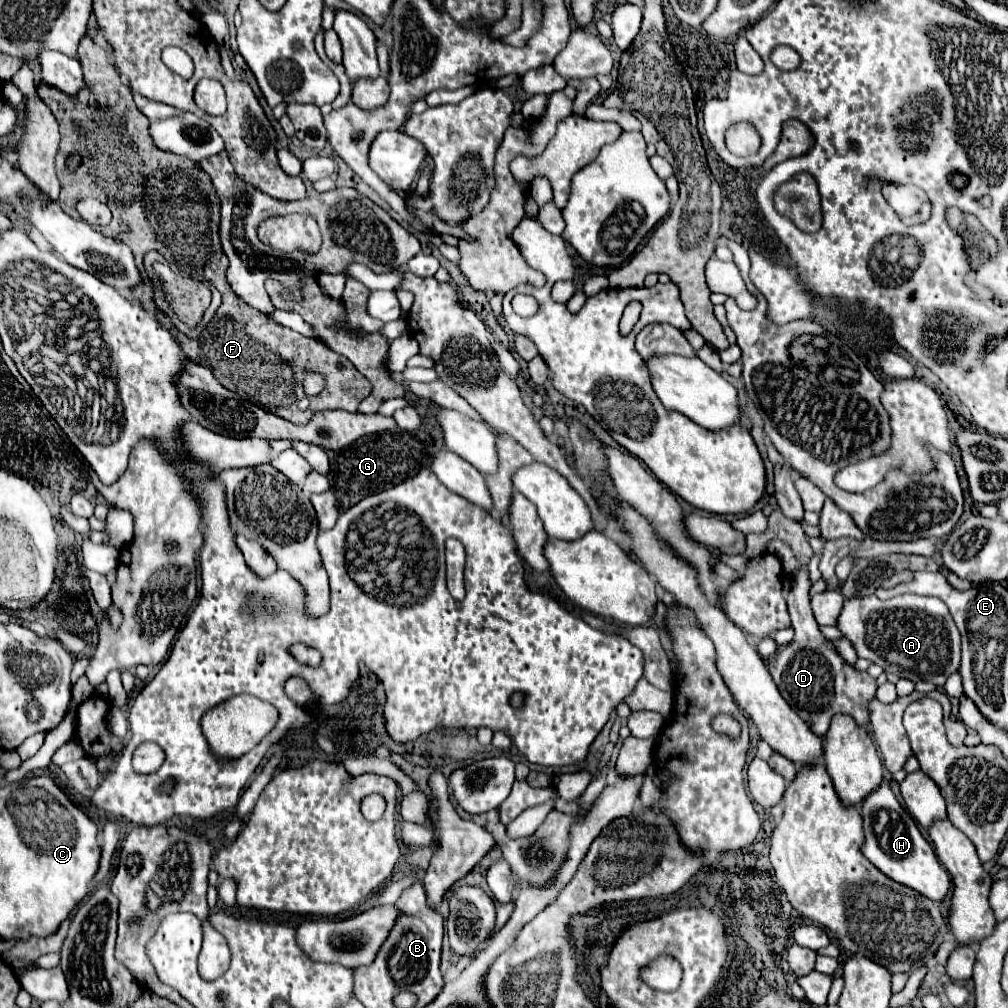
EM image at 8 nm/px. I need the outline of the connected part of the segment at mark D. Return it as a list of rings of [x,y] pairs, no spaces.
[[[799,565],[793,573],[791,591],[787,593],[787,609],[791,615],[791,625],[795,629],[795,639],[789,645],[779,647],[775,657],[769,657],[769,673],[785,701],[821,739],[829,731],[831,719],[837,713],[851,715],[859,727],[869,729],[869,701],[875,697],[877,683],[867,673],[859,673],[851,665],[847,665],[833,649],[831,641],[821,635],[809,605],[809,589],[809,571],[807,567]]]

